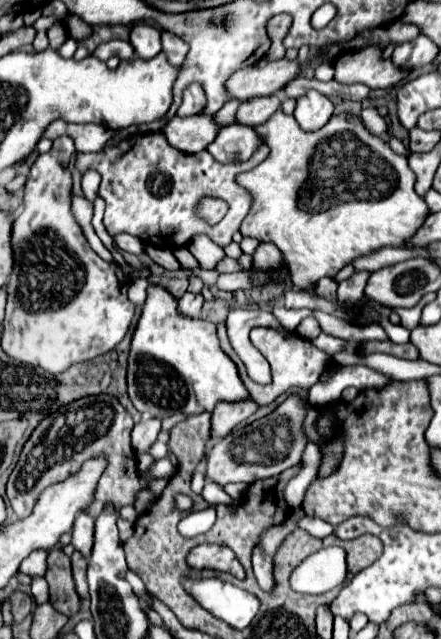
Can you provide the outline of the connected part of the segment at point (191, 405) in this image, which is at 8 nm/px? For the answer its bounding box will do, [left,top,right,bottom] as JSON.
[127,284,247,418]

